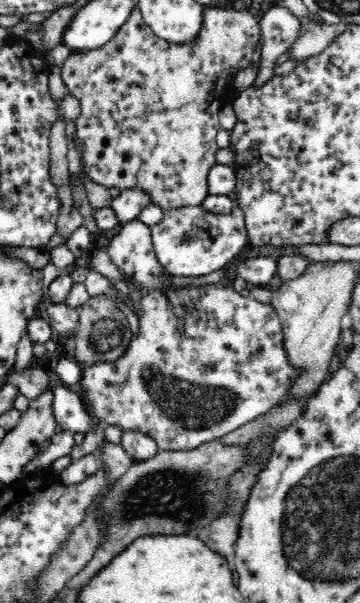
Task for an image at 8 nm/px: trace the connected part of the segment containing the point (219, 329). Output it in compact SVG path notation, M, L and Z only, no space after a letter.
M136 218L123 226L120 231L115 233L107 248L108 254L112 261L118 265L118 268L126 274L132 276L132 283L126 285L125 289L132 296L132 300L142 308L142 315L138 317L141 333L133 341L127 350L127 353L116 362L102 363L96 366L83 367L80 385L86 394L84 395L86 402L89 402L94 409L94 415L104 421L105 425L114 424L121 427L122 431L136 428L142 432L152 436L158 444L159 451L172 450L191 450L203 443L219 438L221 435L227 434L229 431L235 430L237 427L243 426L245 423L251 422L256 418L260 418L278 403L284 402L286 391L292 385L293 377L297 374L295 369L288 364L288 356L284 354L284 332L282 332L282 324L276 315L274 308L269 303L260 303L256 301L248 293L237 293L232 290L232 285L221 288L216 283L209 284L208 287L186 287L186 289L167 289L157 281L157 275L163 274L165 271L157 262L153 243L151 240L151 227L147 226L144 221Z

